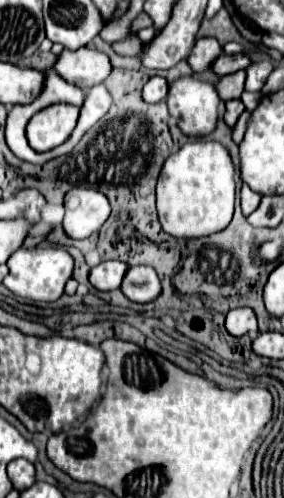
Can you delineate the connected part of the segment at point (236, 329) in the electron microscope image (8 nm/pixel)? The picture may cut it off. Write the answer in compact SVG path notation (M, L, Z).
M250 308L230 310L226 314L226 330L236 338L252 334L252 332L258 332L258 324L256 324L254 312Z

